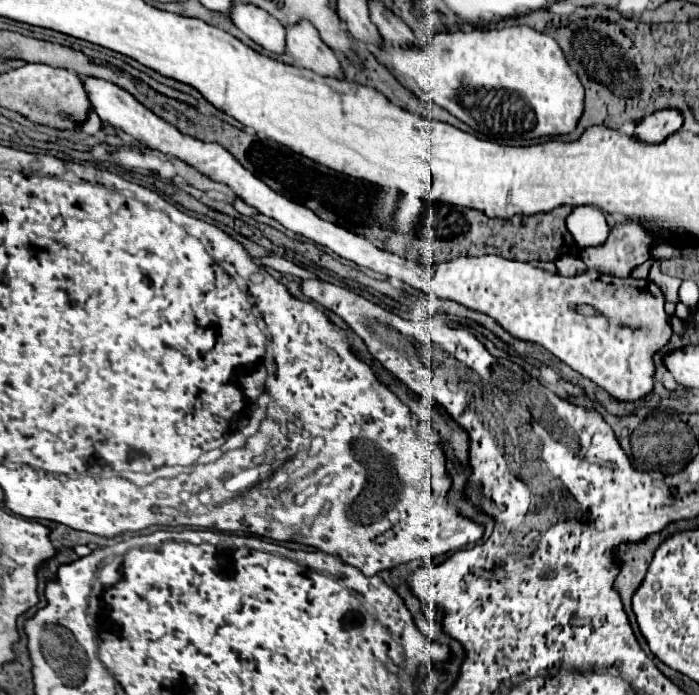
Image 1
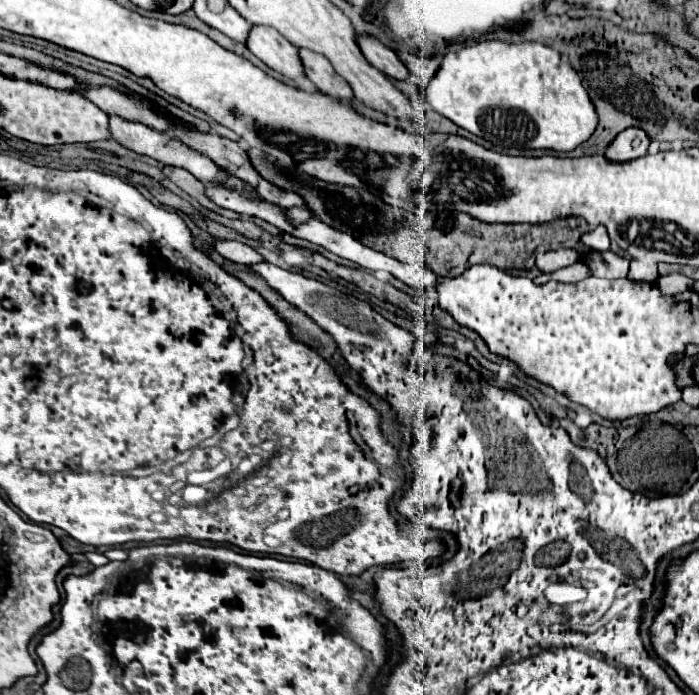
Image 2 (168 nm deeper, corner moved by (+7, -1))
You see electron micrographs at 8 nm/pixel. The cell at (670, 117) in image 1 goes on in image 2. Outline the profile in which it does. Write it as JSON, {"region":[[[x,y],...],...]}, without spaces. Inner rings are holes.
{"region":[[[625,129],[607,147],[605,157],[609,161],[615,161],[615,163],[625,163],[625,161],[643,157],[649,143],[651,143],[651,139],[645,135],[645,131],[641,131],[641,129]]]}

